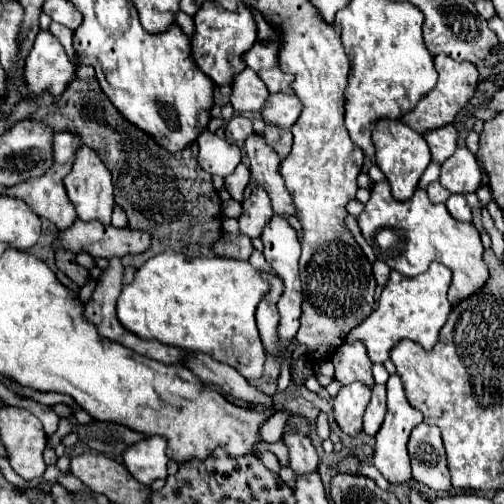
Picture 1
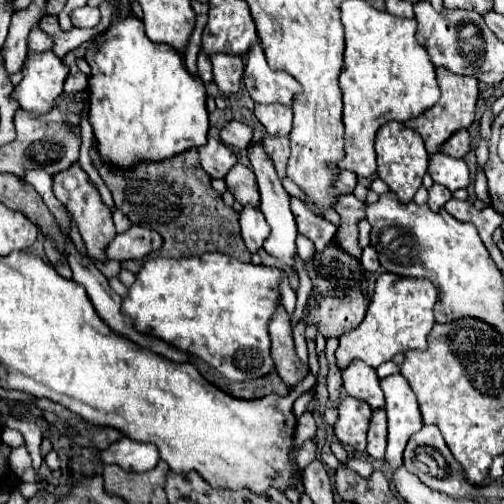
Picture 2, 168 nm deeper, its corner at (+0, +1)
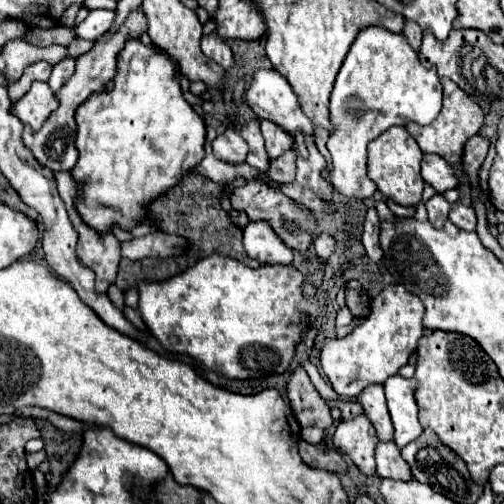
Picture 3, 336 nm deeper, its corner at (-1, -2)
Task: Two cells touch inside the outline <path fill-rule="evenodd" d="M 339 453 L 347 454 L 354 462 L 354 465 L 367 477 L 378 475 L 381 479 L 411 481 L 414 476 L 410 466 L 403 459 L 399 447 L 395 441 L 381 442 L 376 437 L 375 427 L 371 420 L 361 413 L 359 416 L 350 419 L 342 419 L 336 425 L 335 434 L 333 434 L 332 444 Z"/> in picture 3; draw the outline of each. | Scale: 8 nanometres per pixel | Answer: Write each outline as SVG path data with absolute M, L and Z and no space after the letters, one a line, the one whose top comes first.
M361 413L337 423L331 446L339 453L347 454L363 474L372 477L376 475L375 449L378 442L371 420Z
M395 441L377 443L375 449L376 475L381 479L411 481L414 476L403 459Z

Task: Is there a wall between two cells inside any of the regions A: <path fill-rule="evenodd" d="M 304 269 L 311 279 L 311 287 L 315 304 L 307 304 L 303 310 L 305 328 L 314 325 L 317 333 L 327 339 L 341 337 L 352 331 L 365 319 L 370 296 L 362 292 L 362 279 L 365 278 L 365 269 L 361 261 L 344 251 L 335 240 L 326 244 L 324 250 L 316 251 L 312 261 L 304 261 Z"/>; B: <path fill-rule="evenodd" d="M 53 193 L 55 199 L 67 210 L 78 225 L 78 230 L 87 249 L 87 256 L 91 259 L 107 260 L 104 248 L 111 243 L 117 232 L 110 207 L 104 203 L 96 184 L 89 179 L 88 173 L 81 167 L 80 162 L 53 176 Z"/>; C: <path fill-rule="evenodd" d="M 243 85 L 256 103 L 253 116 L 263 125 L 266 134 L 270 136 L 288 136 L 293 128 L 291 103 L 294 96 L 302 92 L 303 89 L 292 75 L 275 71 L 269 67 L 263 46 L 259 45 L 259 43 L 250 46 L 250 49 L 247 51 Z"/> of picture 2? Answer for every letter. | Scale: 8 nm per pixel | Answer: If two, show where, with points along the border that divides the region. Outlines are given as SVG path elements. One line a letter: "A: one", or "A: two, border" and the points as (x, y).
A: one
B: one
C: two, border (256, 104), (276, 101), (290, 106)

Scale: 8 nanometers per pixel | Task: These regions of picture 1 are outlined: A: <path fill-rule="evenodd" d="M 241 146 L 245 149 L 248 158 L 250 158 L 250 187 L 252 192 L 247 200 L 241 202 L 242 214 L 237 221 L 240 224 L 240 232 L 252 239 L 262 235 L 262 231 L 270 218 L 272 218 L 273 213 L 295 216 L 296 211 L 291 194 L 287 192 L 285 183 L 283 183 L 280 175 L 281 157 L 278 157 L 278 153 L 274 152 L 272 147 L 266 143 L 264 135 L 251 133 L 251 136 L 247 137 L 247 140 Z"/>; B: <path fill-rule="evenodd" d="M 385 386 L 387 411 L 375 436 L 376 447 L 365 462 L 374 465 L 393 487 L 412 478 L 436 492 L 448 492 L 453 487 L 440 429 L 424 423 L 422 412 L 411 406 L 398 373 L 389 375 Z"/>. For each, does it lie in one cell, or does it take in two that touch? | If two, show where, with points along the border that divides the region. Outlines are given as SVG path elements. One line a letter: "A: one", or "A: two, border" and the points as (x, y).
A: two, border (251, 183), (258, 182), (265, 189), (273, 212)
B: two, border (422, 422), (410, 432), (406, 444), (411, 477)

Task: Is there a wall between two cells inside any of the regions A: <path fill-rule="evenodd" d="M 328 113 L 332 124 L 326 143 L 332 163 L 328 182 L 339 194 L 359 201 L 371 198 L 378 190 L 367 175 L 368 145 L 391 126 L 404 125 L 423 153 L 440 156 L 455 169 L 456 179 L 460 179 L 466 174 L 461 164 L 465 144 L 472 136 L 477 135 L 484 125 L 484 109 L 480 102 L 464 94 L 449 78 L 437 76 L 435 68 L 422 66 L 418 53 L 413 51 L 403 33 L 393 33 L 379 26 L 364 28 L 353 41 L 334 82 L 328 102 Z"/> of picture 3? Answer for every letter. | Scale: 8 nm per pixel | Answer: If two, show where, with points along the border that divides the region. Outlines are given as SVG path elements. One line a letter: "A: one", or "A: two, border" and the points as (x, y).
A: two, border (440, 78), (442, 98), (436, 116), (426, 125), (413, 121), (404, 125)

